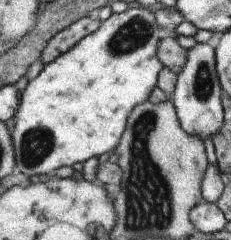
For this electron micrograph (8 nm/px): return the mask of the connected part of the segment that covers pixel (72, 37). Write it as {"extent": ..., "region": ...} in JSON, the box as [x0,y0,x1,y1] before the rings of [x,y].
{"extent":[38,16,99,66],"region":[[[87,16],[67,25],[64,29],[57,31],[45,44],[38,56],[43,66],[67,52],[72,46],[75,46],[84,36],[95,32],[99,28],[98,19],[91,20]]]}

